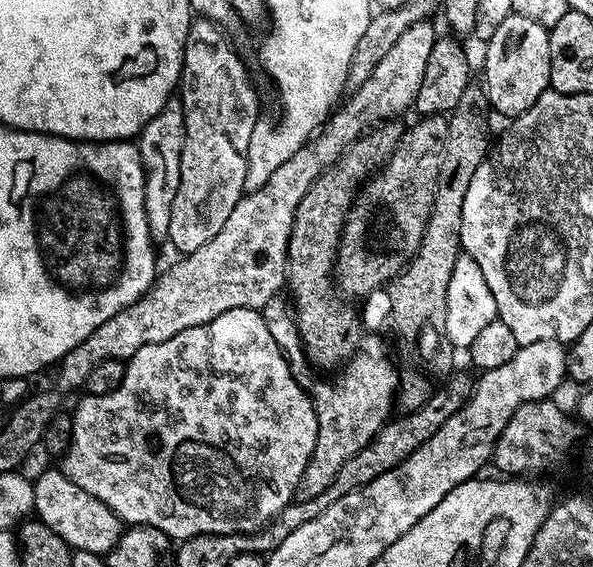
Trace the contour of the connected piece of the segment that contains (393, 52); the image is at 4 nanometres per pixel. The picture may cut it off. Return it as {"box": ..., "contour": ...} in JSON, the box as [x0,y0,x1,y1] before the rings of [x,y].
{"box":[56,21,436,391],"contour":[[[430,21],[417,23],[406,29],[404,33],[400,33],[396,45],[392,45],[392,49],[388,49],[386,56],[380,60],[380,65],[372,69],[372,77],[368,77],[364,85],[353,88],[351,95],[354,96],[350,100],[347,98],[322,124],[314,138],[309,139],[300,149],[296,149],[296,153],[292,153],[292,157],[288,157],[288,161],[284,161],[284,165],[280,165],[280,169],[276,169],[276,173],[272,173],[272,177],[268,177],[268,181],[264,181],[260,189],[246,191],[243,194],[236,209],[228,213],[228,221],[224,221],[224,229],[220,229],[220,233],[216,233],[212,241],[200,245],[200,249],[183,254],[179,258],[182,259],[179,263],[172,264],[163,275],[161,272],[155,278],[153,287],[142,298],[128,305],[128,309],[120,309],[116,317],[110,317],[108,321],[104,321],[104,325],[100,325],[96,333],[88,333],[85,341],[76,345],[76,349],[72,349],[63,357],[56,369],[59,389],[74,391],[77,387],[85,388],[96,363],[107,363],[109,359],[129,361],[137,351],[144,349],[144,345],[156,345],[160,341],[168,341],[168,337],[176,337],[176,333],[184,333],[184,329],[192,329],[196,325],[211,323],[216,317],[220,317],[220,313],[228,313],[232,309],[259,310],[264,305],[268,305],[268,301],[275,299],[281,292],[278,290],[286,287],[286,250],[292,233],[294,214],[304,193],[308,193],[312,181],[316,181],[320,173],[324,173],[345,153],[348,145],[352,145],[352,141],[366,134],[371,127],[385,123],[387,119],[405,116],[405,111],[409,112],[413,108],[416,93],[420,93],[420,85],[424,82],[424,72],[428,66],[428,57],[432,53],[435,38],[436,32]]]}

